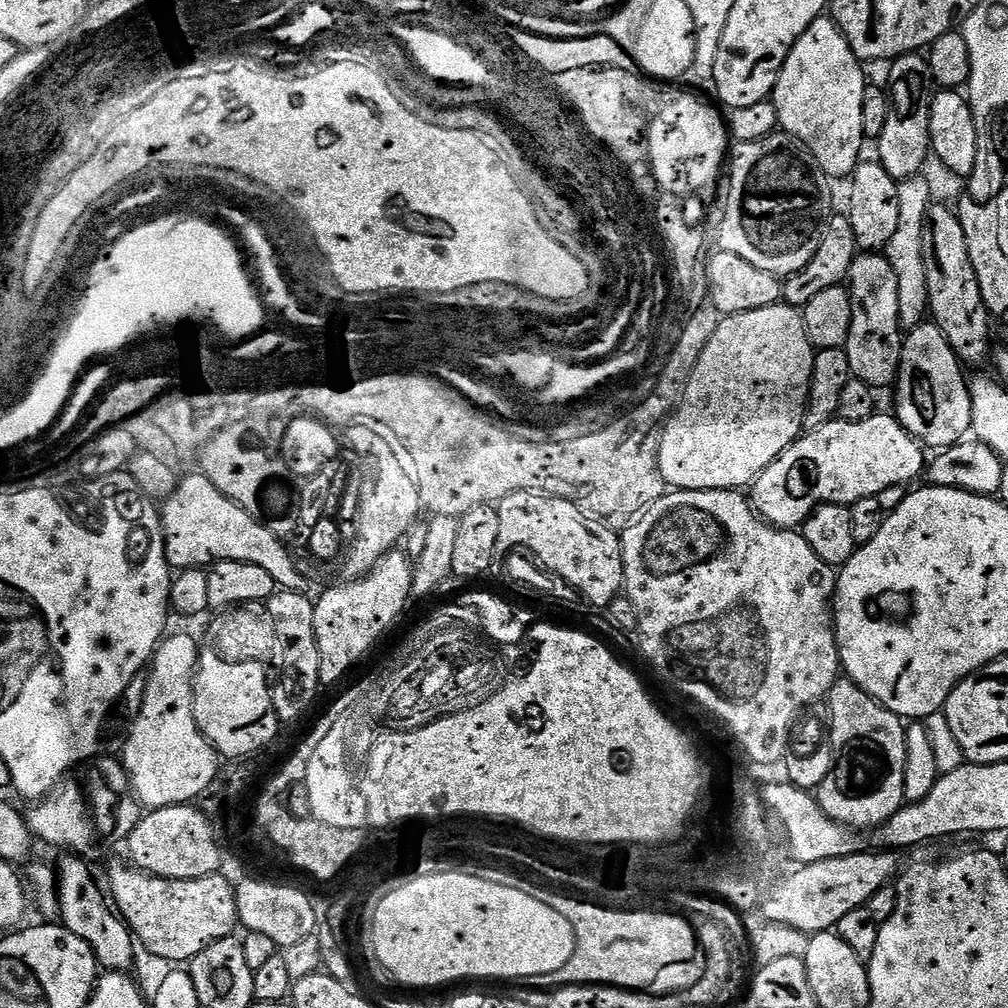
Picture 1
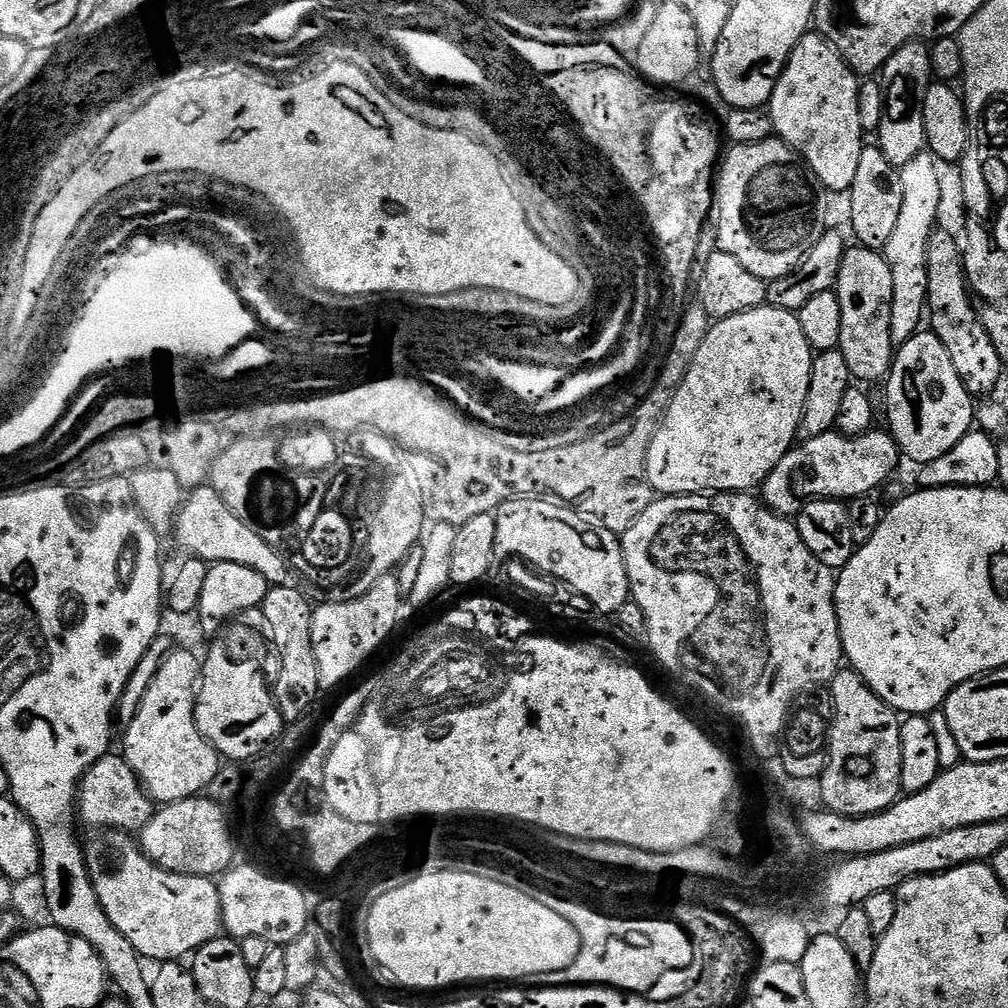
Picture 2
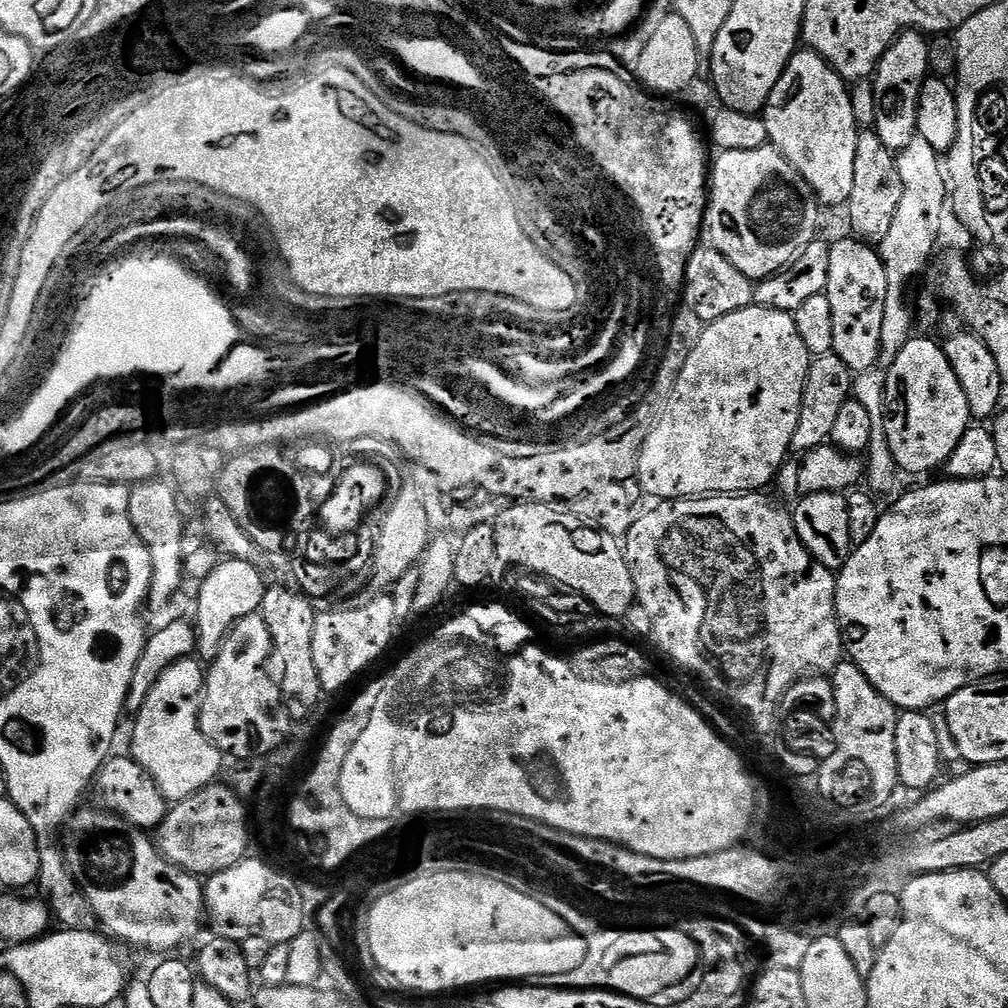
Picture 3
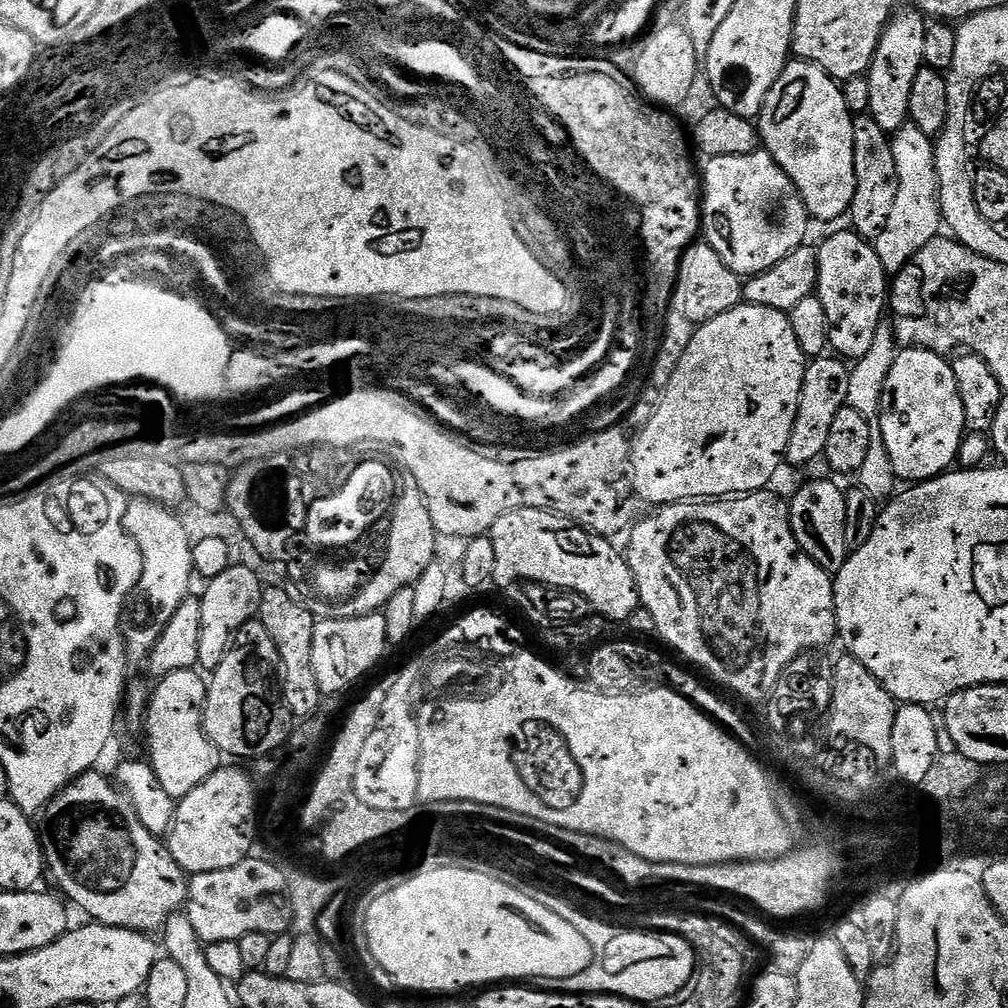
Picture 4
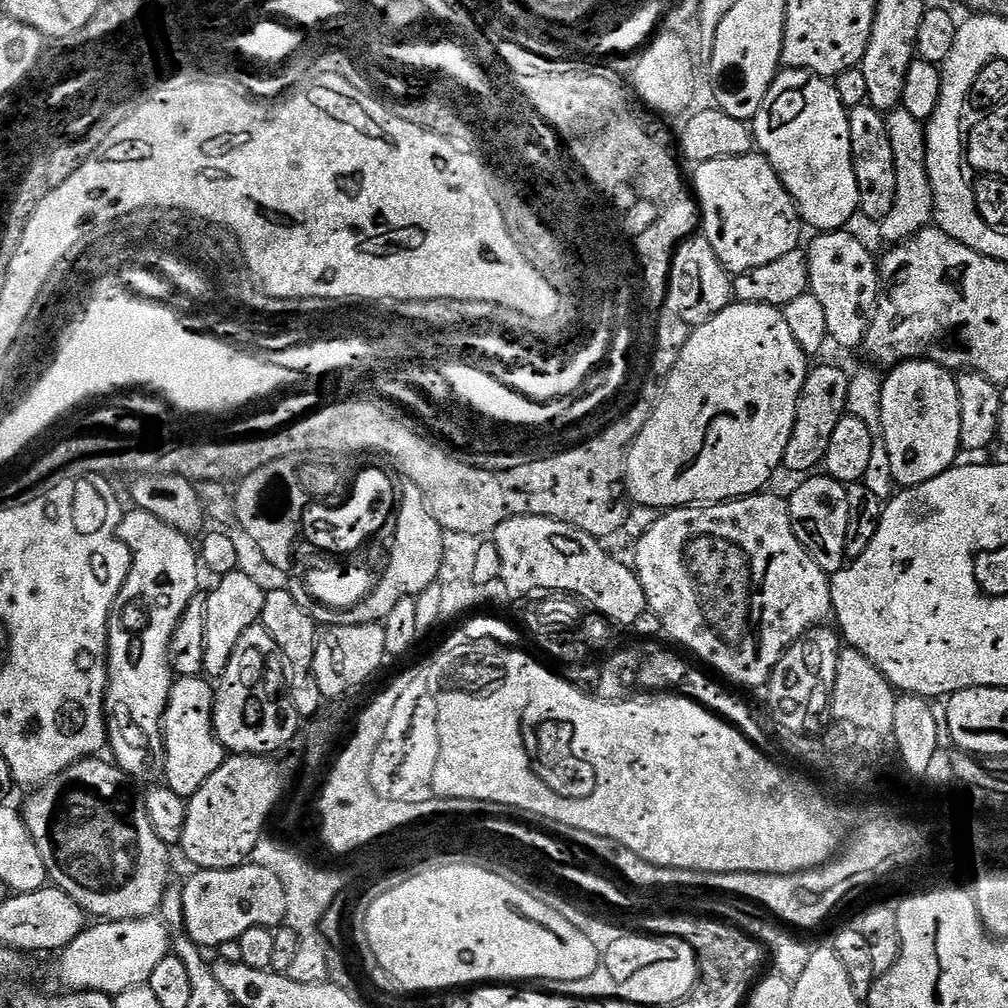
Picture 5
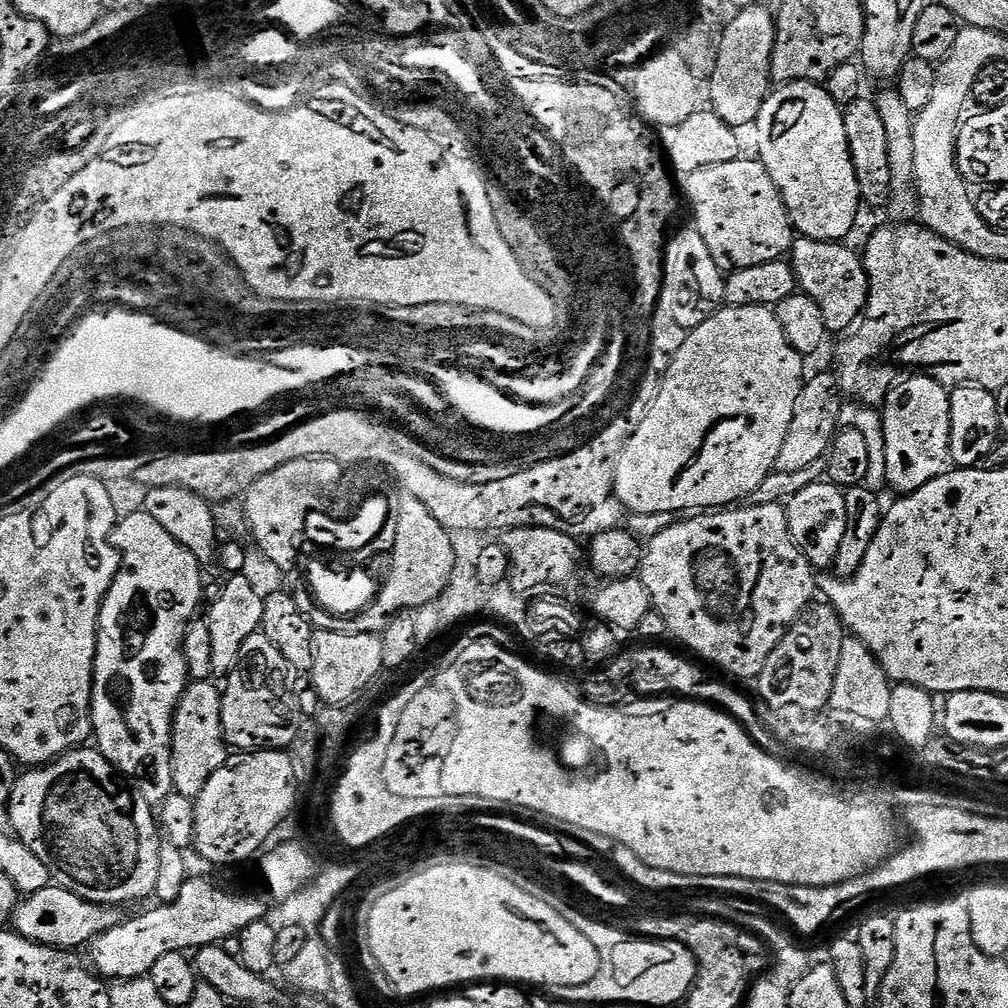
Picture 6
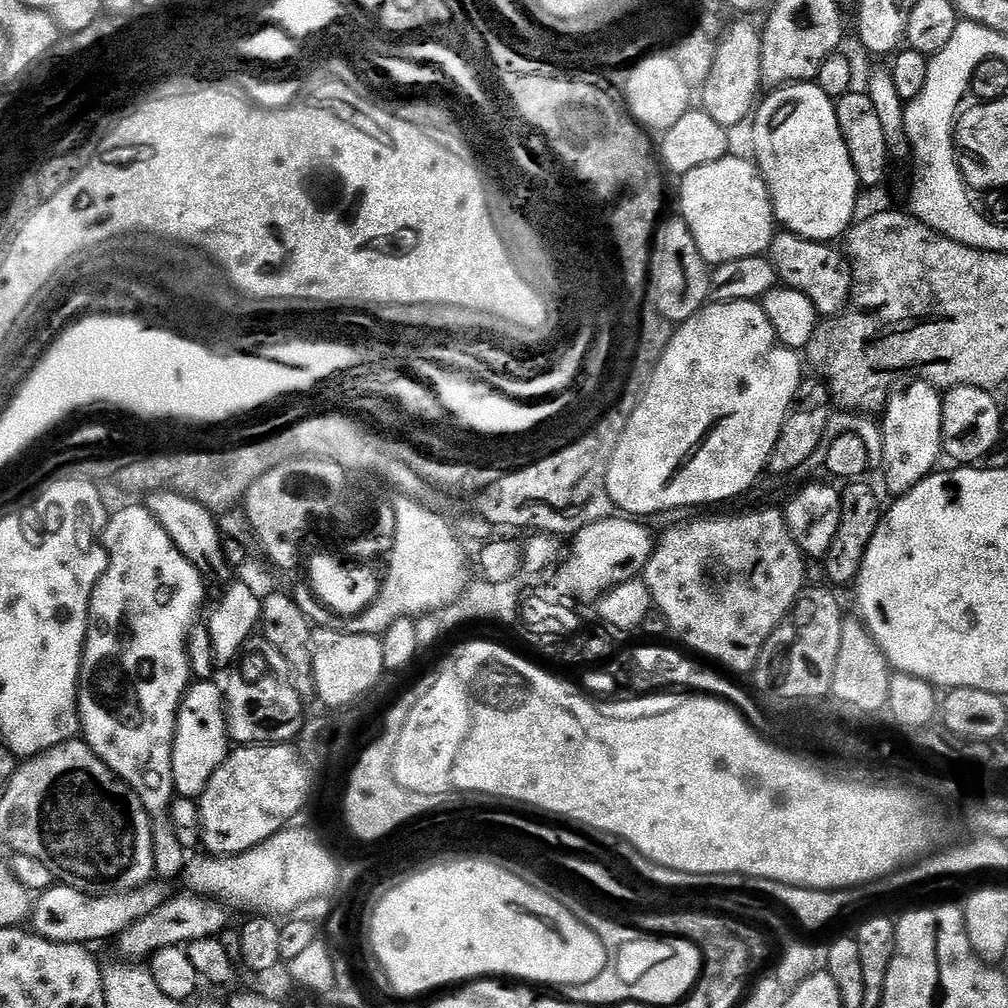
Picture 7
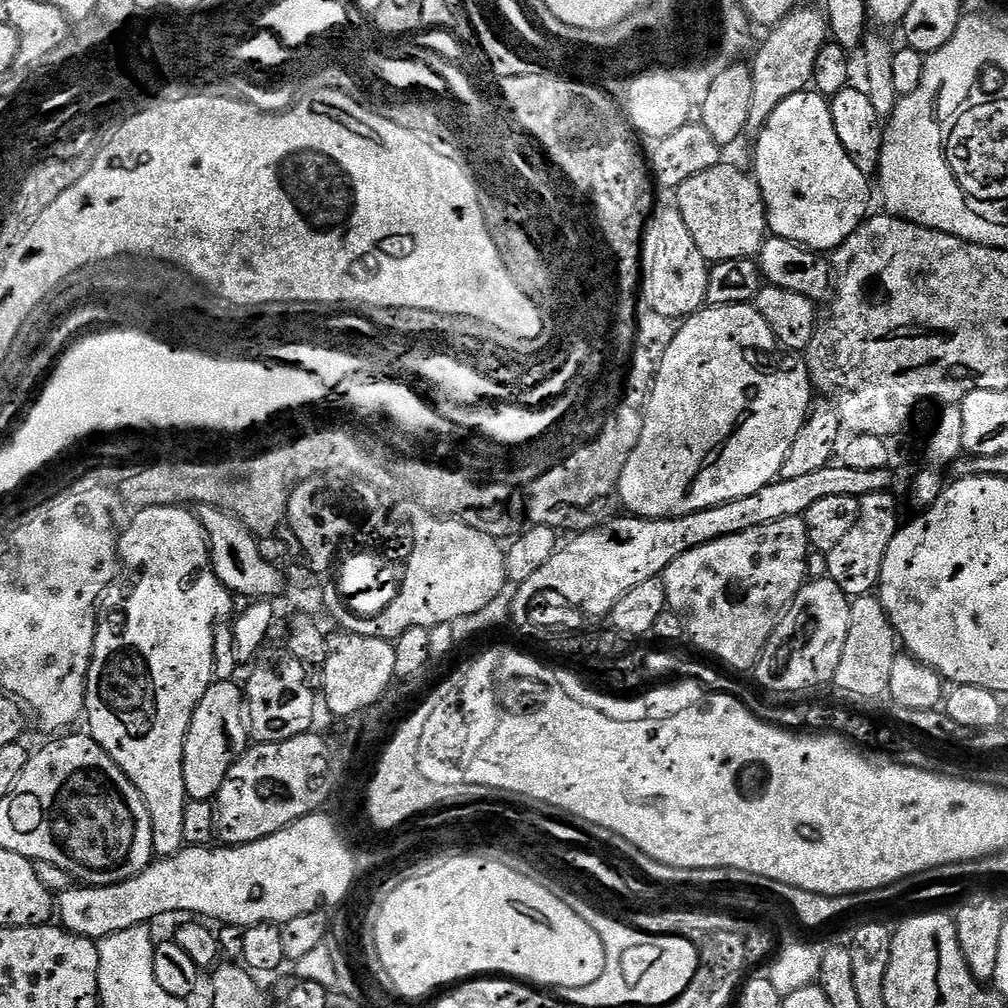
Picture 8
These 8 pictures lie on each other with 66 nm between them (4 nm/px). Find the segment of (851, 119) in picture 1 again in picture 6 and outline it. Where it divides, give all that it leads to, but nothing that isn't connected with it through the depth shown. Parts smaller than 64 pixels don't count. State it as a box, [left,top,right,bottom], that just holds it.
[754,80,862,242]

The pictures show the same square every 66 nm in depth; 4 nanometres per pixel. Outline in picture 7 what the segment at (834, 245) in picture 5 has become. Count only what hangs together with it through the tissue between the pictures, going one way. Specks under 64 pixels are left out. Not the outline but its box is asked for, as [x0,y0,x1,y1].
[770,230,854,318]

